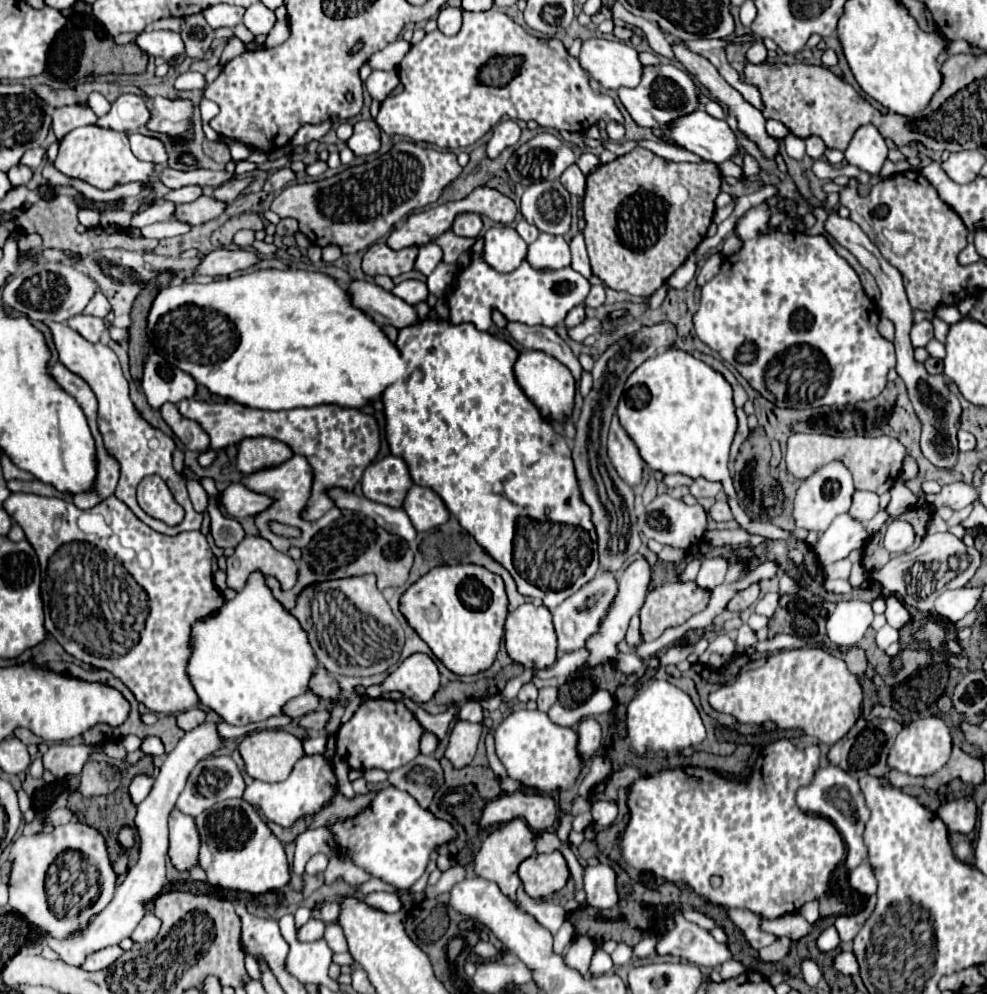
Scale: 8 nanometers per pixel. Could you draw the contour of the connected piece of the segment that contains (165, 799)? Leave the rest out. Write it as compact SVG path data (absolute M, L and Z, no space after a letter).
M201 723L195 729L187 731L183 735L183 739L177 743L177 747L167 755L159 777L155 779L155 785L151 789L151 793L147 795L147 799L137 807L137 817L135 817L135 827L141 839L141 855L139 861L135 863L135 867L129 869L125 881L121 885L115 887L115 897L109 903L109 907L105 907L105 911L101 911L87 927L87 931L79 937L67 939L67 941L57 941L51 939L51 949L59 953L59 957L73 967L81 967L85 963L85 959L95 953L101 951L105 947L111 945L119 945L125 937L129 937L133 933L133 929L137 927L137 923L143 919L147 905L161 893L163 885L165 885L165 863L167 863L167 845L169 845L169 831L167 831L167 817L171 813L171 809L175 807L177 795L183 791L187 775L191 773L191 769L197 765L197 761L211 757L215 751L219 751L223 747L223 737L217 733L217 723Z

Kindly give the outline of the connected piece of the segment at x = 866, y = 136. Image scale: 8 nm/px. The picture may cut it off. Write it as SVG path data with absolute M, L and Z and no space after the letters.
M863 125L853 135L847 151L845 151L847 163L855 165L857 169L877 175L887 159L887 145L881 133L873 125Z

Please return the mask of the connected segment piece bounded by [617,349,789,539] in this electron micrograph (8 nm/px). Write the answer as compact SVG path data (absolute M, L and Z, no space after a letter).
M667 349L643 361L625 381L623 397L617 405L617 415L639 449L643 461L663 475L683 473L691 479L705 477L719 481L729 495L729 503L737 523L751 535L765 539L787 539L789 533L773 523L755 523L737 503L737 495L729 473L729 447L737 431L731 385L721 373L707 363L695 359L687 351Z

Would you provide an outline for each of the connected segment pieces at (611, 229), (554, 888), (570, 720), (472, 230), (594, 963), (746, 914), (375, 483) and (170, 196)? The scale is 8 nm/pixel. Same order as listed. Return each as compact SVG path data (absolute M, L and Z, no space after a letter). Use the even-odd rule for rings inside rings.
M637 147L633 149L631 153L623 155L623 157L617 157L615 161L607 163L607 165L599 165L591 175L587 175L587 189L585 189L585 201L583 201L583 211L585 211L585 243L587 243L587 253L589 253L589 259L591 259L591 269L593 269L593 275L597 275L599 279L605 281L607 287L615 289L615 291L627 291L629 295L633 297L649 297L653 295L665 281L667 277L683 265L683 261L689 257L689 253L695 251L695 247L703 241L705 237L705 231L709 227L709 223L713 221L713 213L715 213L715 197L719 195L721 191L721 175L719 175L719 169L715 163L709 163L709 161L703 161L699 165L695 163L673 163L673 161L665 161L663 157L657 157L655 153L643 149L643 147ZM673 185L683 185L687 189L687 199L683 203L675 203L671 199L671 187Z
M553 851L549 855L535 853L521 863L519 877L529 897L543 899L565 887L569 879L569 867L561 851Z
M555 703L555 705L547 711L547 715L549 715L549 719L551 719L553 723L557 723L557 725L561 725L561 727L575 727L575 725L581 721L577 713L563 709L559 703Z
M463 213L453 223L453 233L461 237L479 237L483 229L483 221L477 213Z
M597 947L595 953L593 953L593 957L591 957L589 971L591 971L593 977L599 977L599 975L605 975L605 973L613 971L613 963L609 959L609 953L605 953L601 947Z
M725 909L727 911L727 917L743 931L745 939L751 943L753 949L761 949L765 945L771 945L777 937L773 933L765 933L761 931L761 921L763 917L753 913L753 911L747 911L747 909Z
M395 455L371 463L365 469L361 483L367 499L387 507L401 507L409 487L413 485L407 463Z
M181 187L181 189L175 189L175 191L169 191L163 201L171 201L171 203L191 203L195 201L197 197L201 197L201 187Z

